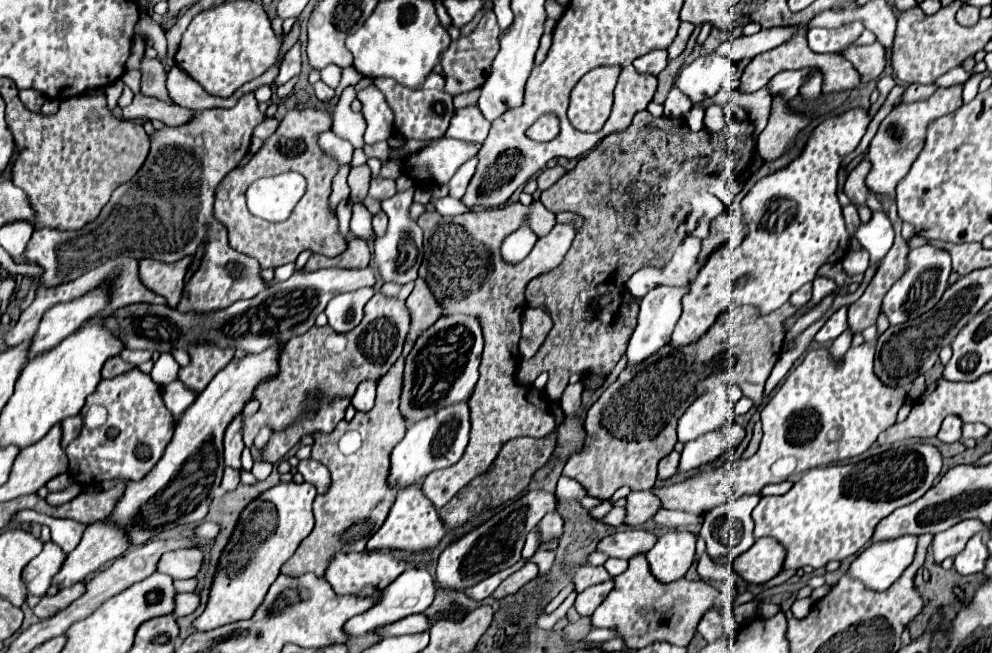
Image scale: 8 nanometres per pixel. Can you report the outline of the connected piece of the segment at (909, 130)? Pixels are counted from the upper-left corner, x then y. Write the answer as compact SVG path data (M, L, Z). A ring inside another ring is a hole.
M962 84L950 86L950 88L938 88L930 98L916 100L916 102L902 102L900 106L892 108L892 112L882 120L876 136L870 142L868 148L868 160L872 162L872 170L866 176L866 186L874 194L882 194L888 198L888 202L894 202L896 198L896 184L900 178L908 174L908 168L920 154L924 146L926 128L932 120L938 116L944 116L948 112L954 112L962 106Z

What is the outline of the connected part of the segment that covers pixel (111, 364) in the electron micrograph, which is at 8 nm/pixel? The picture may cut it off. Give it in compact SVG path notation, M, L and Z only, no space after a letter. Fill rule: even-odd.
M114 356L112 360L108 360L106 364L104 364L104 368L102 368L102 378L116 378L116 376L120 376L120 374L124 374L124 372L130 372L134 366L132 364L128 364L128 362L124 362L120 356Z

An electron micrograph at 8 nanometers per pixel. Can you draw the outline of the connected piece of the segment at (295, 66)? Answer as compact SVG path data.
M294 44L294 46L286 52L286 56L284 56L284 62L282 62L280 72L278 72L276 80L274 80L274 86L286 84L286 82L288 82L290 78L294 78L298 72L300 72L300 44Z

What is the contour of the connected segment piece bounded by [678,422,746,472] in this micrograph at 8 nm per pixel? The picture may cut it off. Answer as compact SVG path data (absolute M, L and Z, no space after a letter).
M732 422L724 424L724 428L716 432L708 432L704 436L698 436L696 440L690 440L688 444L684 444L678 472L690 472L694 468L712 464L722 454L734 452L736 446L744 440L744 436L746 436L744 428Z

